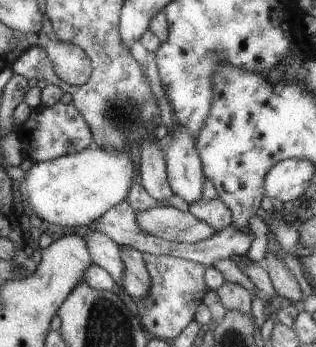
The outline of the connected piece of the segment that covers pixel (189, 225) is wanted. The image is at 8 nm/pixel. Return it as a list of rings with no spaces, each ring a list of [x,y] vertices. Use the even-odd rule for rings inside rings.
[[[171,206],[147,208],[136,212],[135,221],[143,233],[173,243],[197,243],[215,233],[209,224],[199,221],[191,212],[177,210]]]

